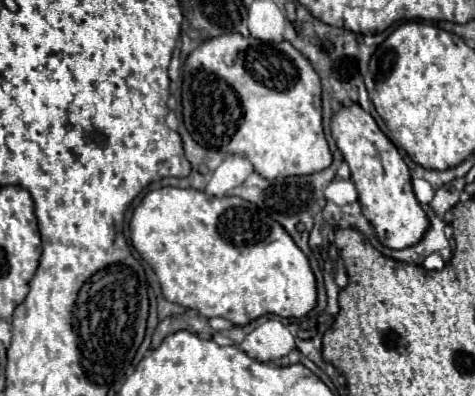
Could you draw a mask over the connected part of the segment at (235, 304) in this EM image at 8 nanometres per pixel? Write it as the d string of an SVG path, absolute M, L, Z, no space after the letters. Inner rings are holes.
M160 187L150 191L140 205L134 209L132 219L130 219L130 239L134 249L140 253L140 257L154 269L160 285L162 285L162 293L168 301L178 303L182 307L188 309L196 309L200 315L204 317L224 317L228 321L232 321L234 325L246 325L262 315L280 315L280 317L304 317L306 313L310 313L316 307L316 279L312 273L312 267L308 263L308 257L298 249L298 245L294 245L294 239L286 233L286 229L282 229L282 225L278 225L278 221L274 221L266 211L258 209L254 203L244 201L240 197L210 197L204 191L198 189L180 189L180 187Z

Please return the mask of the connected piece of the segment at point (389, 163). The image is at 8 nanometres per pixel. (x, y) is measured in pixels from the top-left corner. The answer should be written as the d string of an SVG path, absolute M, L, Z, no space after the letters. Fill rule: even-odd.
M354 103L350 107L342 107L332 117L332 137L350 165L362 213L376 229L380 243L390 249L406 249L416 245L426 235L426 229L430 229L430 221L412 191L408 165L394 143L380 131L374 117Z

